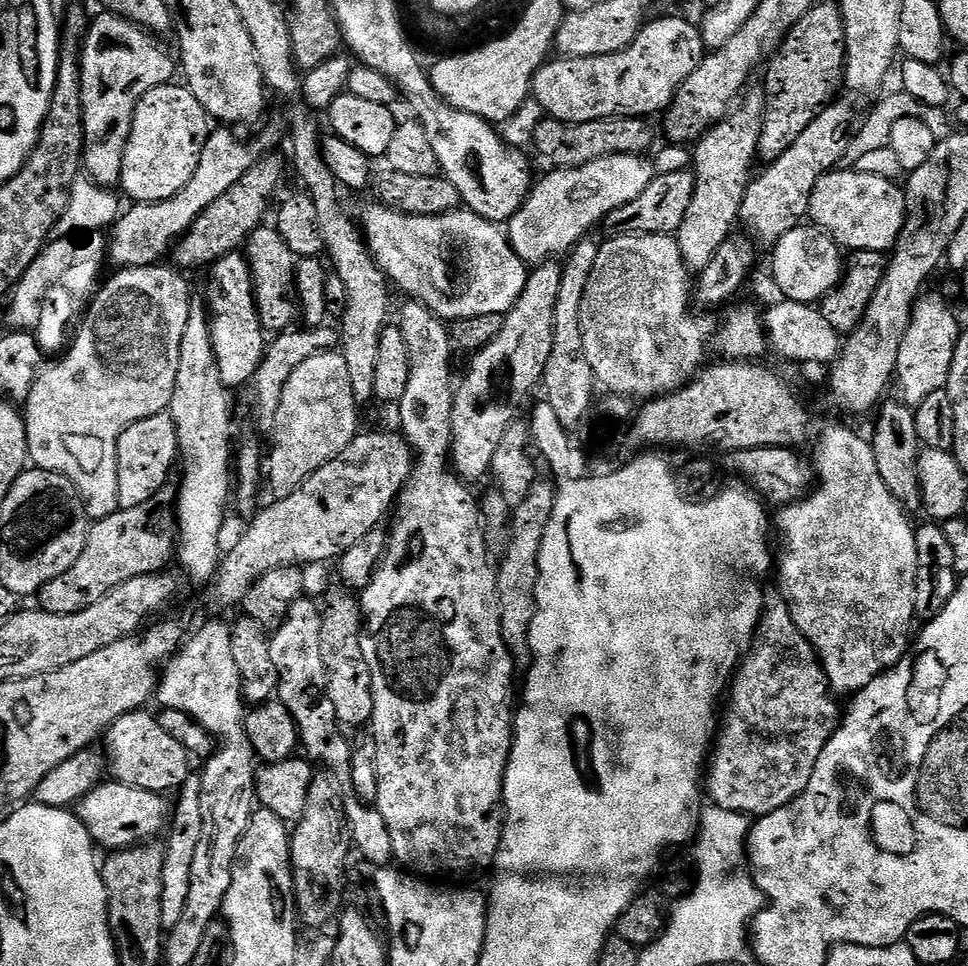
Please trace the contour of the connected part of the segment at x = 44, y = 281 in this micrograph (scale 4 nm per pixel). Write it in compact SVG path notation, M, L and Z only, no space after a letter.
M101 231L82 232L76 237L57 237L45 245L38 258L27 268L26 274L19 280L12 290L8 302L10 308L6 312L8 328L13 331L31 331L36 328L42 313L43 302L48 290L61 284L64 273L69 270L78 259L85 260L94 257L104 262L107 259L107 237Z

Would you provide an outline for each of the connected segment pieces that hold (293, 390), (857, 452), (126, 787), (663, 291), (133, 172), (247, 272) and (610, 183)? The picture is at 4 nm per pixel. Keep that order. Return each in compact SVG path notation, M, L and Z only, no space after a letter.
M338 350L315 352L294 374L290 374L290 382L286 382L286 390L282 390L282 402L278 402L276 422L270 429L272 435L272 453L266 456L266 484L272 487L272 496L279 498L294 494L314 470L318 470L326 462L330 462L358 435L356 428L356 411L358 405L354 398L354 389L350 387L350 373L346 371L346 358Z
M836 424L828 428L820 436L816 444L816 453L810 456L814 465L818 483L809 491L803 500L797 500L794 504L783 505L780 512L775 513L774 528L780 531L780 548L778 544L778 572L780 568L780 592L790 614L794 618L794 626L802 630L802 634L810 641L816 654L820 658L820 665L828 676L828 686L833 693L848 692L855 694L860 692L870 682L874 682L889 668L895 668L901 660L905 659L910 652L910 637L913 635L912 624L916 620L916 575L918 574L918 546L916 545L916 528L911 524L909 513L896 501L886 490L886 482L882 482L882 474L878 474L878 462L874 462L874 450L867 439L864 440L856 432Z
M112 778L83 796L75 805L74 811L101 849L119 850L155 841L159 837L156 835L165 831L170 820L170 804L164 800L167 799L161 793L147 792L133 784L122 784Z
M675 235L605 239L581 306L582 341L595 379L604 383L609 393L633 398L666 396L695 380L706 364L704 355L708 352L712 324L706 317L692 313L692 300L694 304L694 280Z
M162 84L138 102L119 183L129 201L149 204L170 198L178 194L178 190L190 182L194 170L198 170L198 158L202 158L202 146L206 146L210 131L210 117L191 90L177 84Z
M237 250L211 265L212 281L208 284L206 307L210 317L210 338L214 338L214 358L218 358L218 374L230 390L249 383L264 357L266 333L256 308L256 291L247 255Z
M618 154L598 158L594 162L586 162L582 166L573 168L553 167L549 176L544 176L541 180L539 177L533 183L524 205L512 215L511 220L507 221L506 235L513 250L529 266L543 264L570 253L579 240L587 237L593 231L591 228L595 224L597 227L614 210L634 202L634 198L638 198L638 194L642 194L642 190L650 186L650 182L658 175L658 172L657 169L652 169L650 161L644 159L648 158L640 154Z

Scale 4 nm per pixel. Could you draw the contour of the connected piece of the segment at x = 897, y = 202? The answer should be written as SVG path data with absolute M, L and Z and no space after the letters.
M841 167L818 178L810 198L808 216L821 232L832 237L841 249L852 252L883 252L895 248L896 239L902 234L908 213L908 197L894 179Z

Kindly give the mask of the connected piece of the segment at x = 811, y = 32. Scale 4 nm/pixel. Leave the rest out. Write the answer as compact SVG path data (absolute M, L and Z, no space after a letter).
M821 2L788 31L778 51L767 61L762 99L766 105L760 127L759 155L765 161L778 159L814 122L823 108L837 99L836 91L844 84L846 62L846 26L839 3Z

